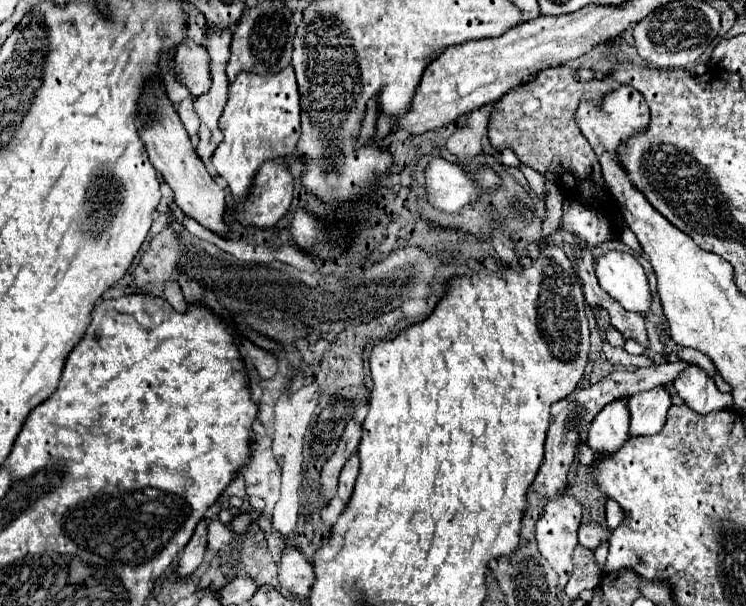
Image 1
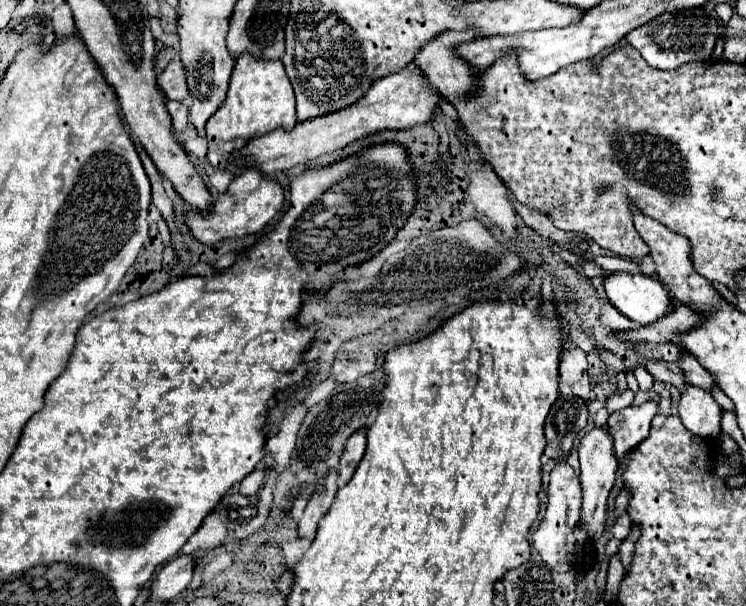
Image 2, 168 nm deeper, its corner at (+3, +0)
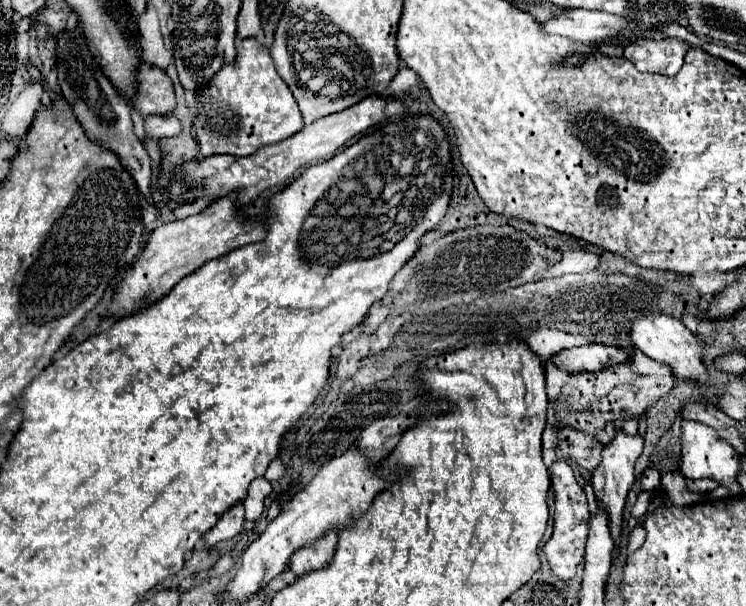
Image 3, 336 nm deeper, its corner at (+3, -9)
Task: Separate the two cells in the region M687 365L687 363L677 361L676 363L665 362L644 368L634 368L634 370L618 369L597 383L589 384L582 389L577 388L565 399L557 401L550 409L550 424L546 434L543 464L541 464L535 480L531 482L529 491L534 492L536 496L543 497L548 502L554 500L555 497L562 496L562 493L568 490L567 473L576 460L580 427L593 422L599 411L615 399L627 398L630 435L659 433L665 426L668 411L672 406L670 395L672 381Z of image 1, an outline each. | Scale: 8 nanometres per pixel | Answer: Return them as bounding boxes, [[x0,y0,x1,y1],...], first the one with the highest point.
[[529,361,687,502],[627,385,672,435]]

